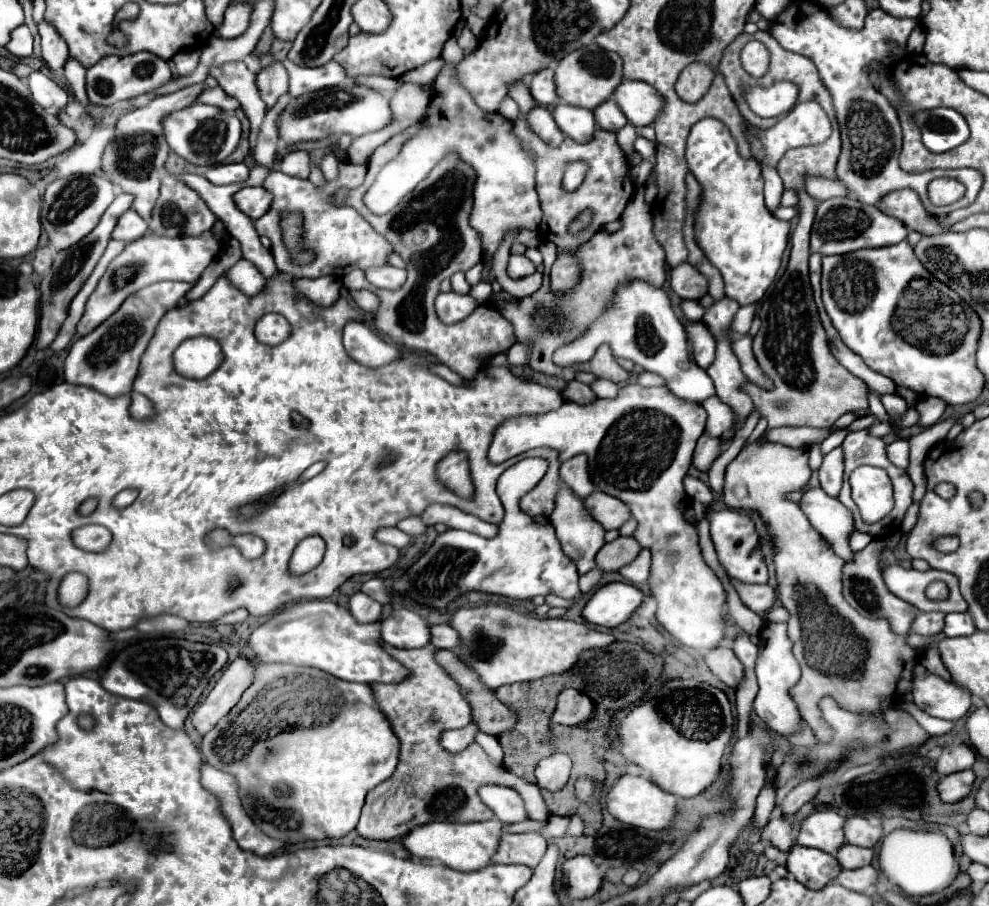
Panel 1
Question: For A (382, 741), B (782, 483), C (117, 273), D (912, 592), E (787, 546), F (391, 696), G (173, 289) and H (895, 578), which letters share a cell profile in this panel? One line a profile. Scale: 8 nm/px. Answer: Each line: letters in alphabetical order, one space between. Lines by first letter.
A
B E
C
D H
F
G

